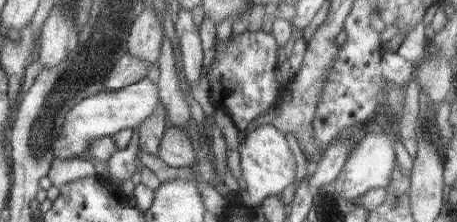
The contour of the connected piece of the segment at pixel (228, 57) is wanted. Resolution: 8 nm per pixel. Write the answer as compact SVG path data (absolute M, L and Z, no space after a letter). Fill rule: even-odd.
M244 31L242 35L230 35L228 41L220 41L218 57L212 63L208 73L210 81L210 101L216 109L222 109L226 115L232 117L238 131L246 131L248 127L266 111L280 101L278 85L278 67L280 67L280 41L270 31Z

